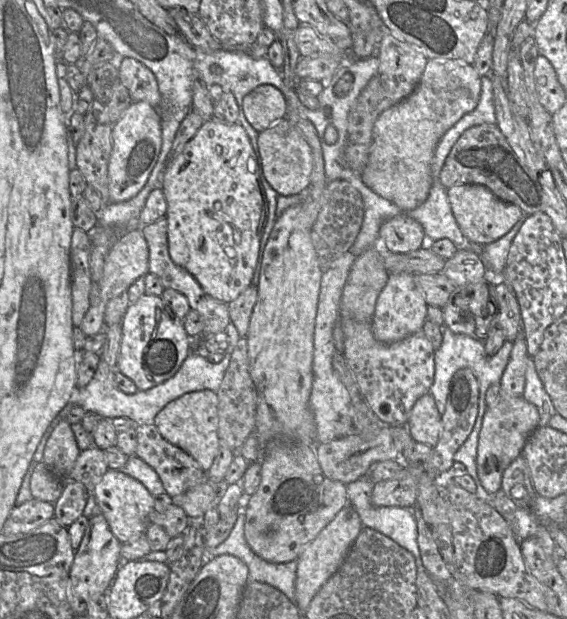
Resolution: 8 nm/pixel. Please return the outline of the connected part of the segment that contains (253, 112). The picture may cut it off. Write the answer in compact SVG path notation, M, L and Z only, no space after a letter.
M261 85L243 101L245 117L259 133L286 117L288 104L284 94L273 85Z

